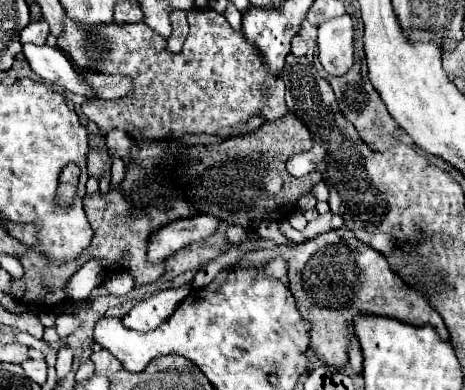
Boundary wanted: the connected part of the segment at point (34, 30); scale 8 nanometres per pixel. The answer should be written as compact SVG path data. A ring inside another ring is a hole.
M46 20L32 22L32 24L28 24L28 26L20 32L20 42L22 42L22 44L26 44L26 42L46 44L48 34L50 34L50 28L48 28L48 22L46 22Z

